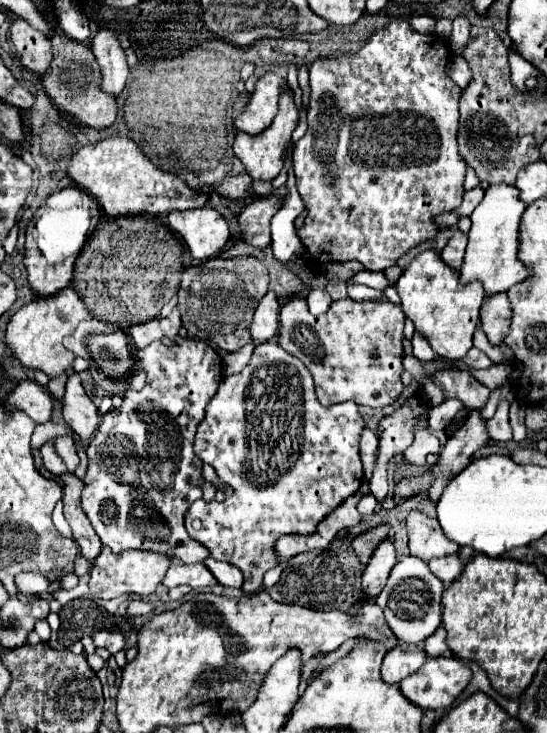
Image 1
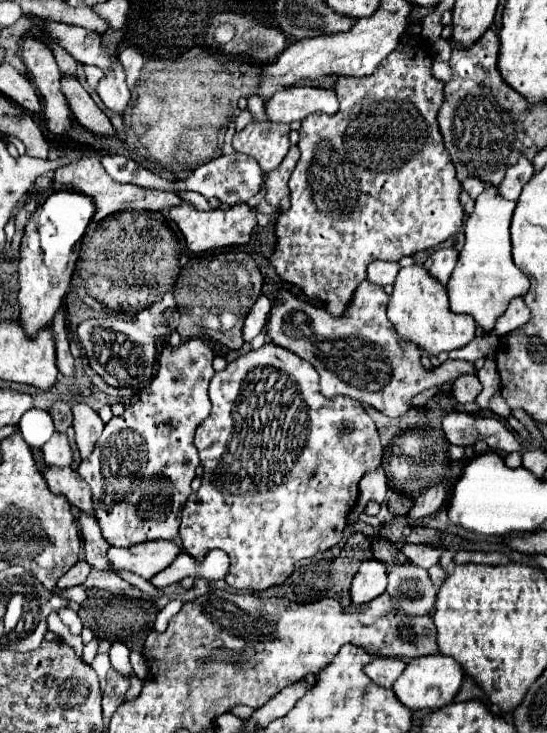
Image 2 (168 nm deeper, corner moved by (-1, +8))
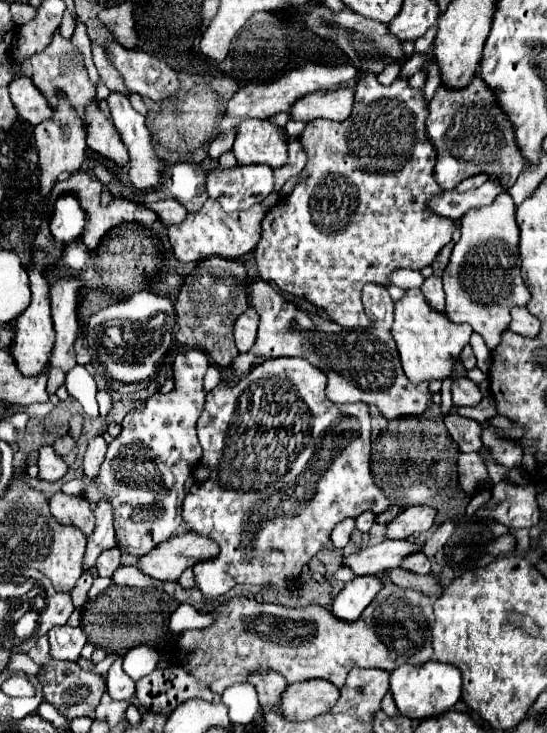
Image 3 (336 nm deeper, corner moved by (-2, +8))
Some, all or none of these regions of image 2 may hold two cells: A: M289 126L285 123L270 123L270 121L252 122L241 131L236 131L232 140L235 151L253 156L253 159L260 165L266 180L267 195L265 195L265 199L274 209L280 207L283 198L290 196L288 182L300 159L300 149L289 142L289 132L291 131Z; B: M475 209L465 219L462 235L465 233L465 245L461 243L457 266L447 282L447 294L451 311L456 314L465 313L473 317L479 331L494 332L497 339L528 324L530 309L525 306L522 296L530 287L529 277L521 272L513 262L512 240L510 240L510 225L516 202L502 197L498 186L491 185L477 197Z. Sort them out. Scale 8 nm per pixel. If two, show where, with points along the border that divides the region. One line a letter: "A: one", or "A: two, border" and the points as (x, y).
A: two, border (292, 146), (280, 163), (264, 174)
B: two, border (521, 296), (517, 295), (506, 306), (496, 319), (492, 328), (493, 331)

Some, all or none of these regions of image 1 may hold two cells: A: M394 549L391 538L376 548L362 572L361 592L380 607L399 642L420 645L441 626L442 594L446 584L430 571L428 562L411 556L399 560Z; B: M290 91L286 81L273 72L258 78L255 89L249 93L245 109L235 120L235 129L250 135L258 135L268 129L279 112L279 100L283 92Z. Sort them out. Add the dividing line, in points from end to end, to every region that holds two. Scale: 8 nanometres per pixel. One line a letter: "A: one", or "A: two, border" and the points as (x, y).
A: two, border (398, 559), (391, 566), (385, 585), (375, 597), (375, 600)
B: one

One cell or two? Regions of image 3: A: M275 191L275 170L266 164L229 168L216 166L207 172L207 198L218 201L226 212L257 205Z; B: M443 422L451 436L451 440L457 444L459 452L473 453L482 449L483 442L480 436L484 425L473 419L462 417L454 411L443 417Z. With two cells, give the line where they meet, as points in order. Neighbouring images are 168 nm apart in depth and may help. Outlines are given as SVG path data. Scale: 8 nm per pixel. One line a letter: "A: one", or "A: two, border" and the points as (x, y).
A: one
B: one

